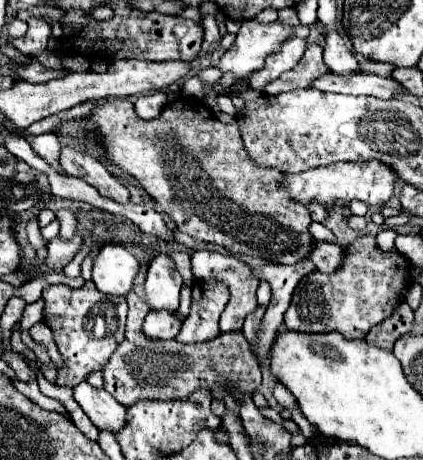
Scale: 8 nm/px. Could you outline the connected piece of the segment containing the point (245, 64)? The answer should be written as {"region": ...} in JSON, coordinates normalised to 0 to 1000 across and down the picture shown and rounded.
{"region":[[[572,46],[553,98],[506,141],[525,159],[544,159],[558,172],[586,172],[596,159],[624,146],[624,128],[657,111],[662,93],[690,80],[690,59],[667,50],[605,50]]]}

